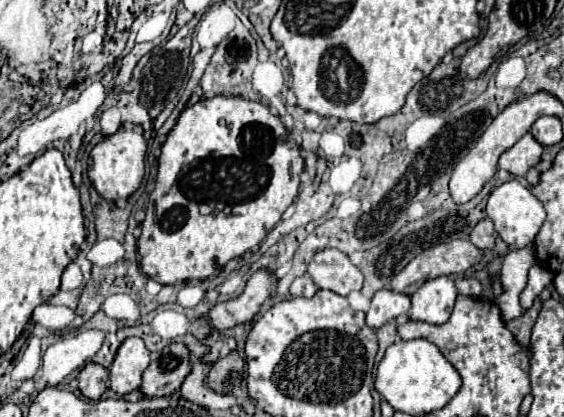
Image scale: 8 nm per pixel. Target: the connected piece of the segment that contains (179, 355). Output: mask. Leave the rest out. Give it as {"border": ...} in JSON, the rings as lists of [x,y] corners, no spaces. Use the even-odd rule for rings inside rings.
{"border":[[[183,343],[167,345],[155,355],[143,373],[141,391],[147,397],[165,397],[179,389],[185,377],[191,373],[191,351]]]}

